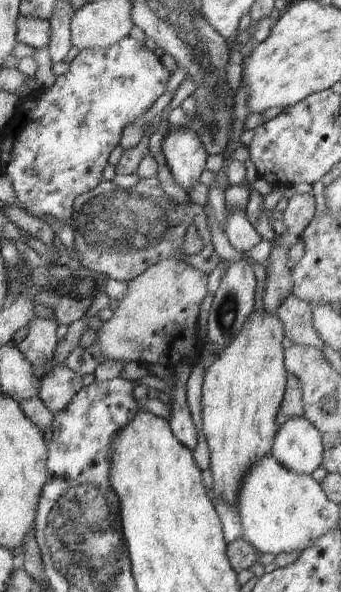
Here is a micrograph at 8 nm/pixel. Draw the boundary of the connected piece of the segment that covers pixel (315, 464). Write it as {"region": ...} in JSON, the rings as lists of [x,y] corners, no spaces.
{"region":[[[302,415],[279,426],[271,454],[286,469],[311,475],[321,466],[323,451],[321,433]]]}

